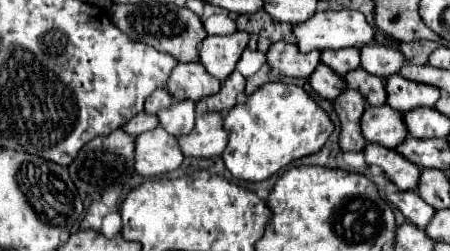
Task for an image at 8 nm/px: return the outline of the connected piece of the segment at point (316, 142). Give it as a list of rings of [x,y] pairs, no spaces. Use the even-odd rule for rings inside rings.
[[[269,81],[225,115],[225,129],[229,131],[229,143],[223,151],[227,169],[237,179],[263,181],[285,169],[291,161],[317,153],[335,131],[335,125],[303,87]]]

